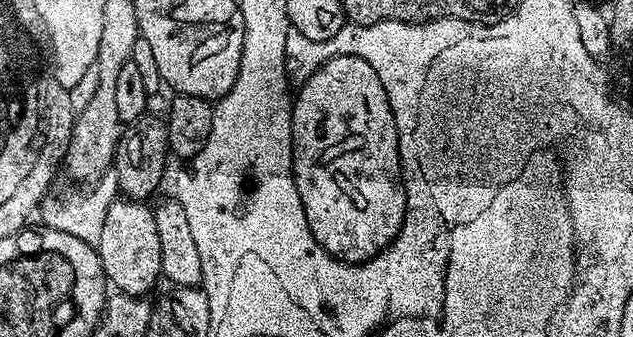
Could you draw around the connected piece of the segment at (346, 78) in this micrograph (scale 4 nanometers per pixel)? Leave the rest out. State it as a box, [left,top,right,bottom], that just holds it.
[290,56,405,262]

